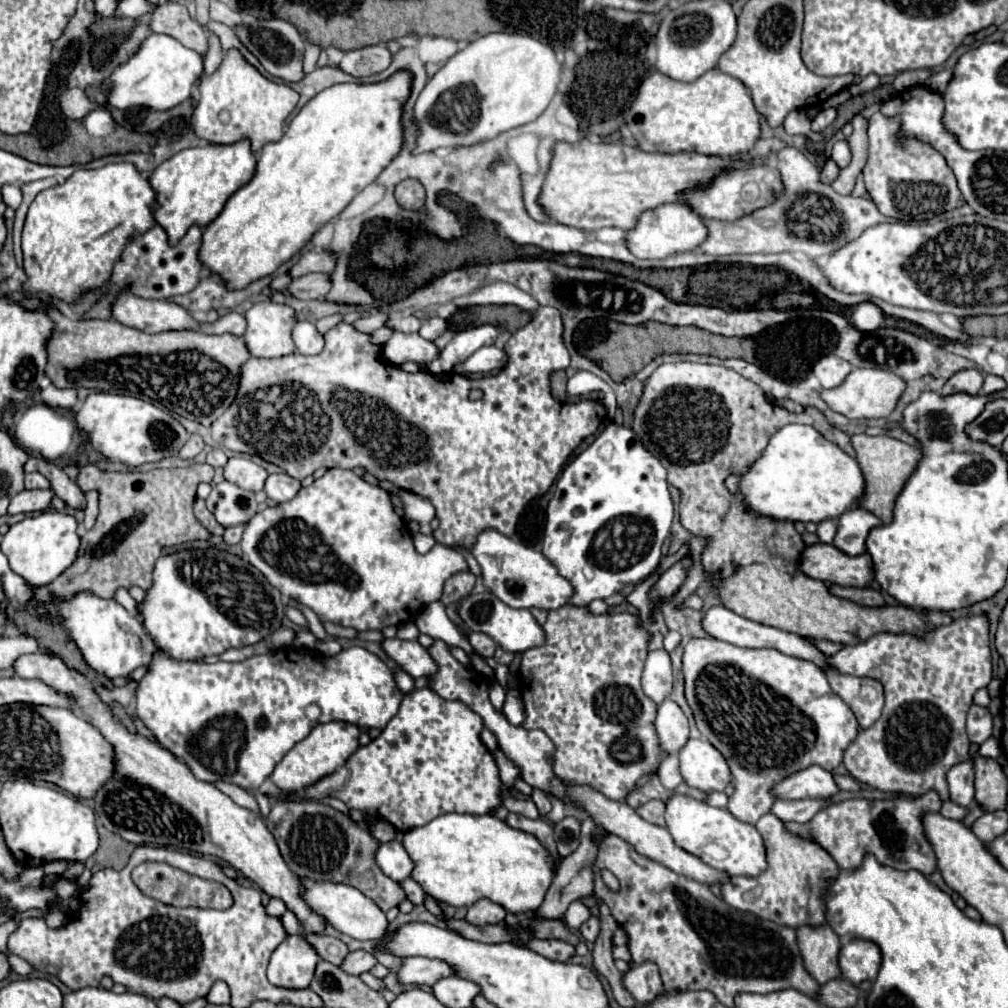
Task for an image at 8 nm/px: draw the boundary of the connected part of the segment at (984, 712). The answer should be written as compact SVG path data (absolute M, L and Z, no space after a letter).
M973 705L969 709L967 715L967 733L969 733L969 741L981 745L983 741L987 741L993 733L993 715L989 713L989 709Z

